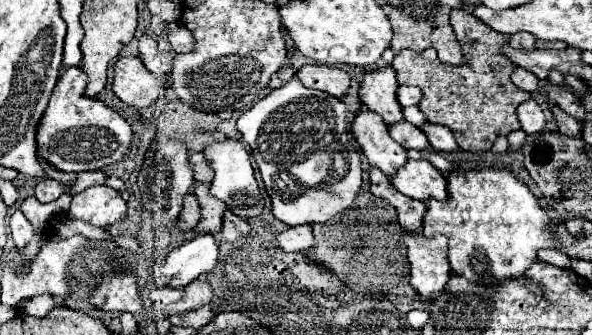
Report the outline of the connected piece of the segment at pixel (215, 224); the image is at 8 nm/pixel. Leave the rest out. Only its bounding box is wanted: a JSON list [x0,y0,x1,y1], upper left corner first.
[193,184,225,234]

